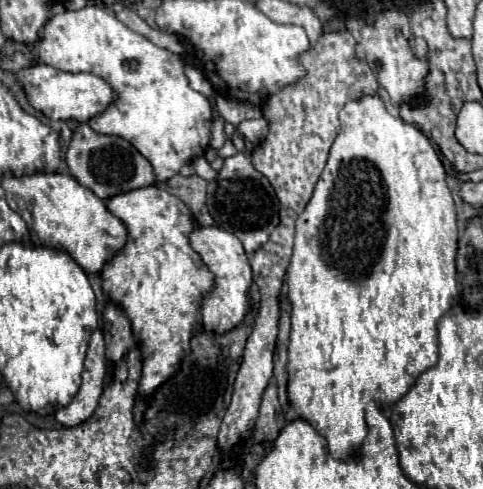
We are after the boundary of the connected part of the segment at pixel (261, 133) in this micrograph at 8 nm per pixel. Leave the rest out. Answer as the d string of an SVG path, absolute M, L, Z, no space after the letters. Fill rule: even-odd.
M265 118L245 120L245 122L241 122L241 124L235 128L235 132L237 132L241 138L245 138L247 142L259 144L259 142L265 138L265 134L269 132L269 124L267 124Z

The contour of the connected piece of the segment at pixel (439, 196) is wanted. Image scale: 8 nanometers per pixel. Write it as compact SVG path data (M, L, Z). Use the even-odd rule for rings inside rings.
M365 94L359 100L347 102L339 114L341 132L335 138L325 170L315 186L315 192L297 218L295 228L295 246L291 264L287 268L287 298L291 302L291 340L289 340L289 402L299 414L307 420L319 434L327 438L329 452L337 460L347 460L363 444L367 436L365 424L365 406L369 400L375 400L379 406L395 404L401 396L409 392L415 380L431 366L437 364L437 322L439 318L457 302L459 284L457 284L457 248L459 248L459 230L457 230L457 212L451 190L447 188L447 172L439 160L437 150L431 140L415 126L399 116L391 116L385 108L385 102L379 94ZM375 170L381 174L383 186L375 186Z

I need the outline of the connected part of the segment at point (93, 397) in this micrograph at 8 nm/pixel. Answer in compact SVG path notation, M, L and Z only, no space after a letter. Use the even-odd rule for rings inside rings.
M95 330L89 340L89 350L85 358L83 370L83 384L71 404L59 408L55 412L55 420L63 426L79 426L87 418L91 418L93 410L97 408L99 396L103 392L107 366L105 366L105 342L101 330Z

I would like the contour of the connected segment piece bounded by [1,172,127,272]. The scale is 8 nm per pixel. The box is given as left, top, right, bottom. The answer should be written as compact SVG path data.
M5 172L1 186L7 204L27 222L29 232L45 246L71 252L85 272L99 272L125 246L125 224L107 210L101 198L65 172L33 172L19 178L13 172Z

